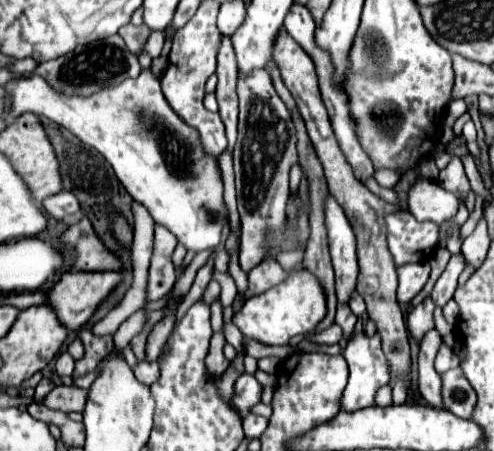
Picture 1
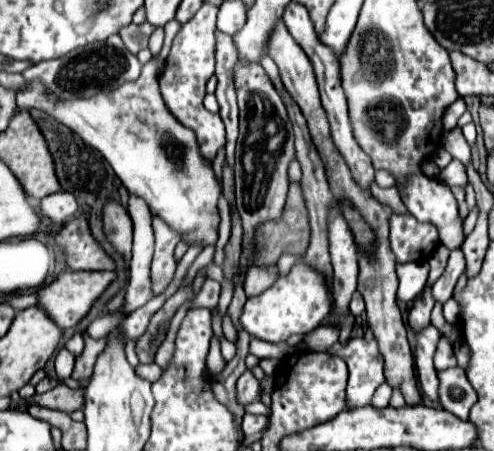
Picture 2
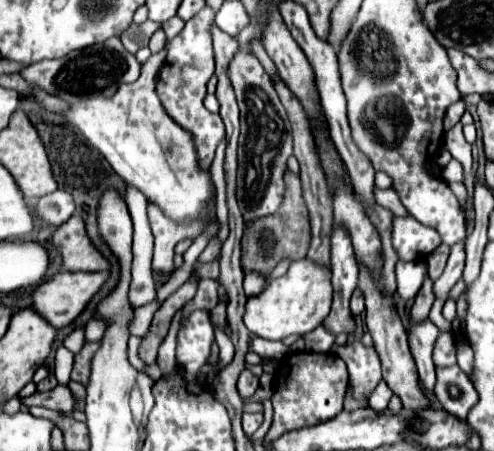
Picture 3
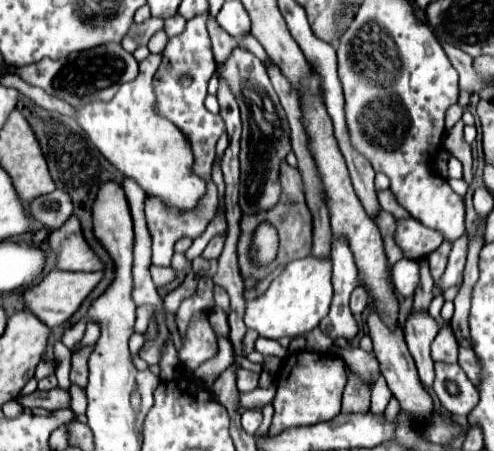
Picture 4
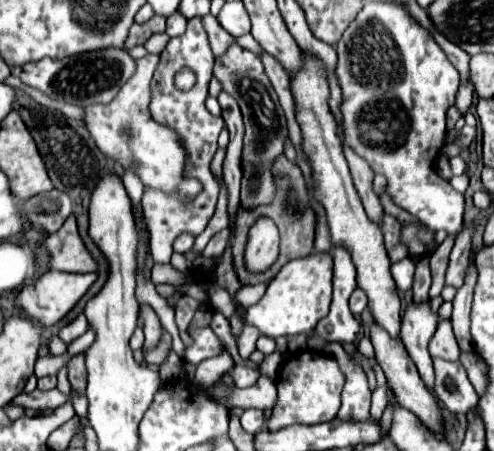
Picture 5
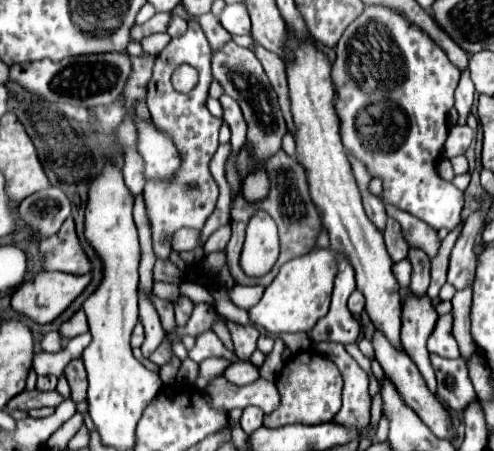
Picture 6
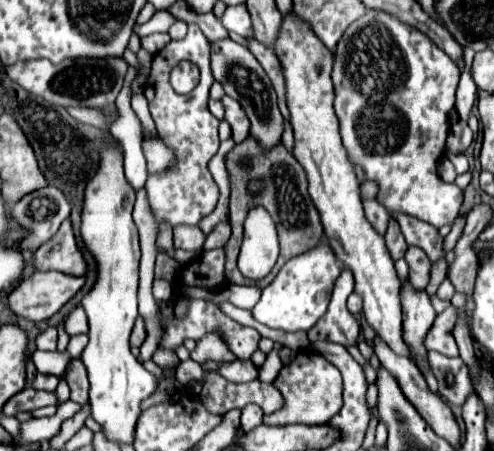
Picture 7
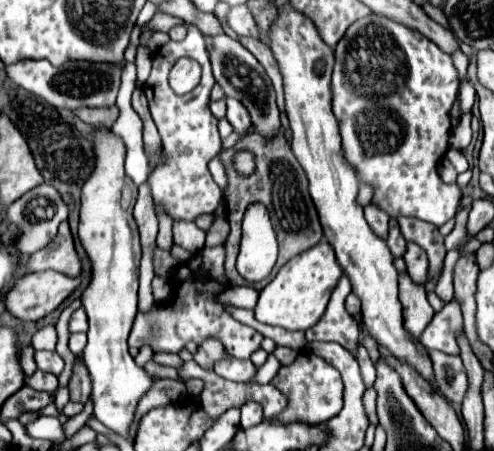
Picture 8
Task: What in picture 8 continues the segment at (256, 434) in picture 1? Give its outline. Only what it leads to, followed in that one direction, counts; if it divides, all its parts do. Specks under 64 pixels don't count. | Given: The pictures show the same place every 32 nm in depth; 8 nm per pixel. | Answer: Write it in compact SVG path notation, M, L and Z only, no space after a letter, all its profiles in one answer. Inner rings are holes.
M248 402L248 404L244 404L242 408L242 422L240 422L240 426L246 430L246 428L252 428L252 426L256 426L256 424L260 424L262 420L264 420L264 416L262 416L262 408L260 408L260 404L256 404L256 402Z

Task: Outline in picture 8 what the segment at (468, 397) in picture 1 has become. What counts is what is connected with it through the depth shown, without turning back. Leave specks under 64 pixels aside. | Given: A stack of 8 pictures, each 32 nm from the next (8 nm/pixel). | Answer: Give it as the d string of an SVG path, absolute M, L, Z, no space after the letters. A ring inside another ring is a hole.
M428 352L434 368L434 378L438 382L440 394L450 404L462 404L466 392L468 392L468 378L466 368L460 360L460 356L448 356L444 352Z

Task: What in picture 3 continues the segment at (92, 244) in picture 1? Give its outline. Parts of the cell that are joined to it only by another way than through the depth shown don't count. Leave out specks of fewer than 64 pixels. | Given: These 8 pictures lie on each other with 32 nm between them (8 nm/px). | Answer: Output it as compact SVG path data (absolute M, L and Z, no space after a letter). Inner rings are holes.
M74 214L68 222L64 222L54 232L54 246L62 254L62 266L66 270L86 270L86 272L98 272L98 270L110 270L110 262L100 254L100 250L92 244L84 220Z

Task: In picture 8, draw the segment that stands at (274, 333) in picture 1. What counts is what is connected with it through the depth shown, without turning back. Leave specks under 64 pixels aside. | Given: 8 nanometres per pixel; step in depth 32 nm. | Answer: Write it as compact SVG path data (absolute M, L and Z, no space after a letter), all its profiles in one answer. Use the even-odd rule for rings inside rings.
M322 238L322 244L316 244L308 252L302 252L302 256L288 260L280 268L276 278L260 292L260 300L254 308L254 316L258 322L280 326L284 330L312 328L312 324L316 324L320 316L326 312L326 304L340 276L342 276L342 268L332 252L332 246Z

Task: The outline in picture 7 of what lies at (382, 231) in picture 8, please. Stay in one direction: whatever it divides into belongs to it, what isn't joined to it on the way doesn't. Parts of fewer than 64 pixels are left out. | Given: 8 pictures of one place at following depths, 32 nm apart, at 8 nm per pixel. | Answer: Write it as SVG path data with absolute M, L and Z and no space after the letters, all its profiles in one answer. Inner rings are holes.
M370 198L370 200L364 200L364 212L366 212L368 222L376 228L376 232L384 234L388 226L388 218L390 218L386 208L376 198Z

